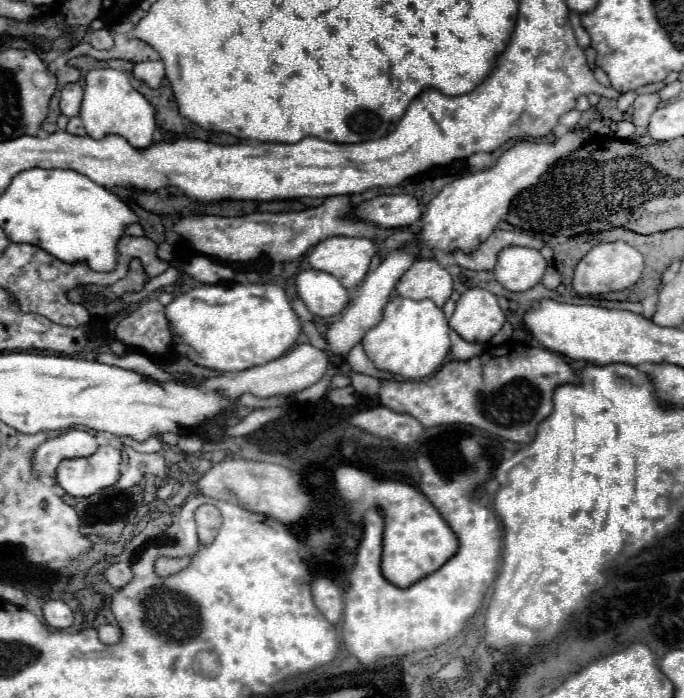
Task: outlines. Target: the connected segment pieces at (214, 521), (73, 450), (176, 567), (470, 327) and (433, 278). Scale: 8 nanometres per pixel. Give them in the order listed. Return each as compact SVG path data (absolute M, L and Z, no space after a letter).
M204 504L196 510L196 524L198 524L198 538L200 546L210 546L216 530L220 526L220 512L212 504Z
M68 430L56 438L46 440L34 456L34 464L40 472L54 476L56 466L64 458L82 458L94 454L98 448L96 436L86 430Z
M184 556L184 558L160 558L158 560L158 576L166 578L170 574L176 574L176 572L184 570L188 560L192 560L192 558L190 556Z
M482 288L466 290L456 302L456 310L450 318L450 326L466 342L490 342L490 338L502 328L506 316L498 306L498 298Z
M420 256L400 278L396 292L410 300L430 298L442 308L452 294L452 278L434 258Z

